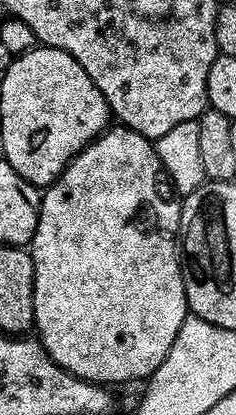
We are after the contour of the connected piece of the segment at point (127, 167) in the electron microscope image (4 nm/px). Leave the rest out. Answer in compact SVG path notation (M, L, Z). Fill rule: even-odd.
M109 126L90 146L83 147L68 162L66 169L53 181L52 186L41 194L38 229L30 244L34 261L35 334L48 356L62 369L66 369L74 377L101 385L136 382L139 384L141 381L147 381L156 372L158 365L166 361L166 353L170 353L170 345L174 345L174 337L178 337L178 329L182 329L182 321L190 313L184 292L182 255L178 250L181 205L178 192L164 172L164 166L156 152L155 142L126 126L115 126Z

